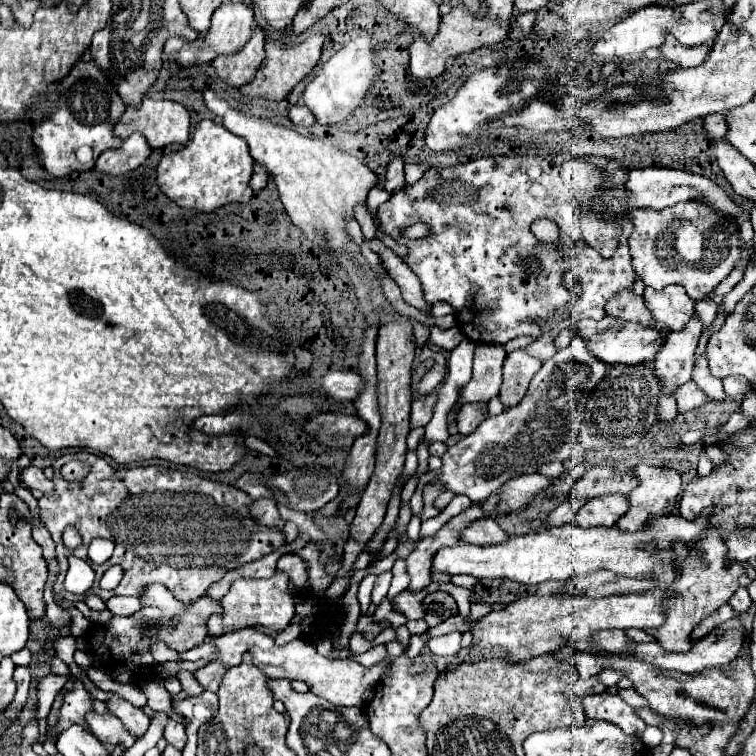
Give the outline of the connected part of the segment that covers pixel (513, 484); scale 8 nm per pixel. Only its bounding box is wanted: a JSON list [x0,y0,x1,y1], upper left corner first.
[497,475,551,513]

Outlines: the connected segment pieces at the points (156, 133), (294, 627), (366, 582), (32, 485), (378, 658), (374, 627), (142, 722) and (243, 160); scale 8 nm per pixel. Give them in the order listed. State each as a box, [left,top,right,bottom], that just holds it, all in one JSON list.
[[115,97,189,149],[275,623,301,645],[357,575,377,615],[21,465,53,493],[351,645,388,667],[357,615,381,639],[105,693,149,737],[157,119,255,211]]

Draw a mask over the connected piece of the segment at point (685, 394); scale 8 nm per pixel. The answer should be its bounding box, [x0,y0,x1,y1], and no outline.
[677,381,705,413]

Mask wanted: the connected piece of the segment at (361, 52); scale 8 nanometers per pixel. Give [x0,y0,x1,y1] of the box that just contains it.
[303,35,379,125]

